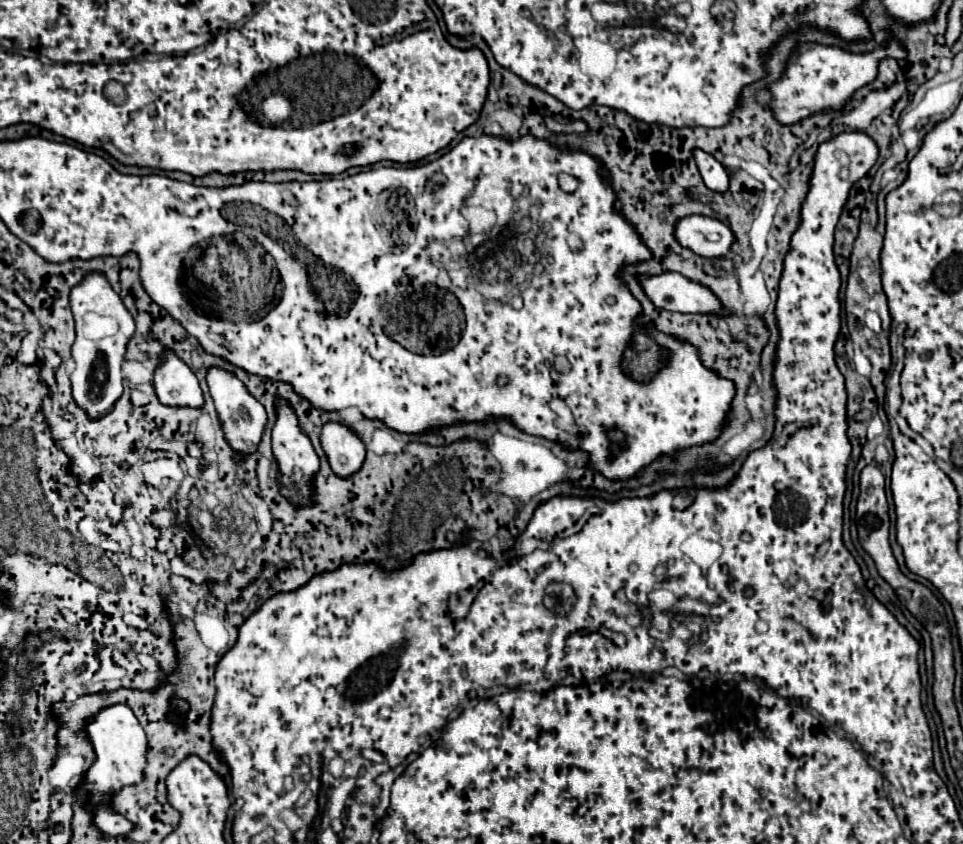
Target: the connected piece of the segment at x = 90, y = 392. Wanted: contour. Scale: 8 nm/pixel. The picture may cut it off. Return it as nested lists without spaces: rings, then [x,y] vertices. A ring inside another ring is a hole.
[[[91,271],[79,285],[71,289],[71,311],[75,317],[77,339],[73,345],[75,371],[71,373],[73,399],[89,417],[101,417],[111,411],[113,403],[123,393],[121,363],[127,353],[127,345],[135,333],[135,321],[123,299],[113,291],[107,277],[99,271]],[[87,313],[95,315],[95,321],[87,323]]]

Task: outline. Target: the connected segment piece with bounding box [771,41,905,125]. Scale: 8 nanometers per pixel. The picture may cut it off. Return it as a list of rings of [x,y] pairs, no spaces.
[[[891,41],[887,47],[879,47],[869,55],[851,55],[843,49],[821,47],[821,45],[803,49],[797,61],[793,61],[791,67],[787,69],[787,75],[777,83],[777,87],[773,87],[777,103],[771,103],[771,107],[777,107],[777,121],[789,125],[817,111],[841,109],[855,89],[871,83],[877,77],[877,63],[883,57],[901,59],[905,57],[905,49],[901,47],[899,41]]]

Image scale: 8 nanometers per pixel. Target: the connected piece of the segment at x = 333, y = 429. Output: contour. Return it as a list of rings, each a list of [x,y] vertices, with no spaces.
[[[329,421],[321,427],[319,439],[331,469],[339,477],[349,477],[353,471],[359,471],[365,459],[365,443],[353,429],[343,423]]]

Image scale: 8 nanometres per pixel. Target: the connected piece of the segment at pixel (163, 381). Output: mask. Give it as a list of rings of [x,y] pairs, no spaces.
[[[173,349],[161,353],[161,365],[155,367],[153,387],[161,403],[173,407],[201,407],[203,393],[195,373],[181,361]]]

